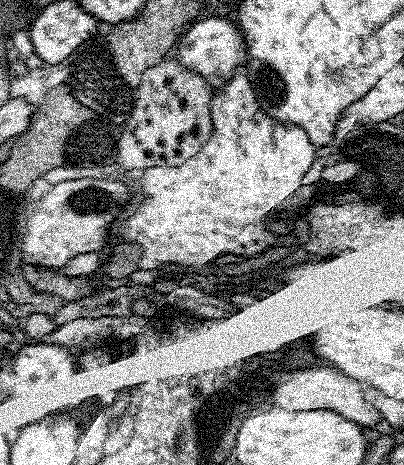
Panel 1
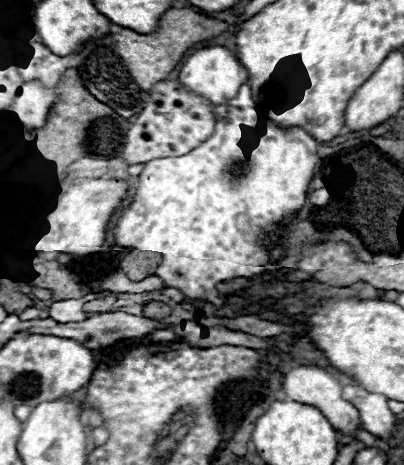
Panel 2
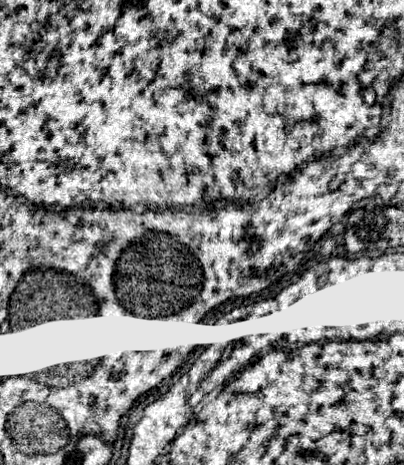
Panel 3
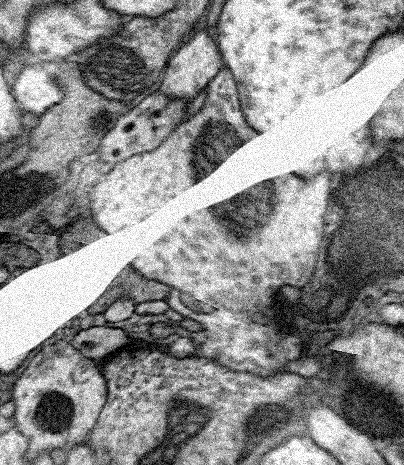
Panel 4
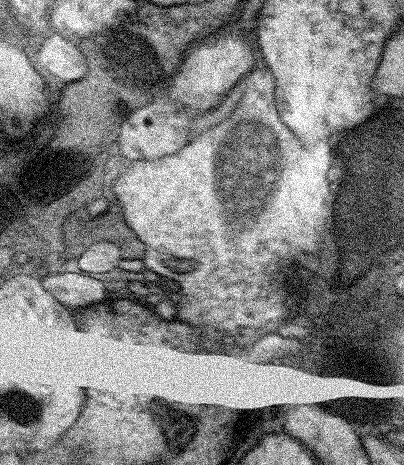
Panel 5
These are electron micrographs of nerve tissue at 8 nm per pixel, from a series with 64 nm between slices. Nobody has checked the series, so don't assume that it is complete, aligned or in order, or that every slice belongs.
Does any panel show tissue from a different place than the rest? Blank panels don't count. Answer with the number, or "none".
3

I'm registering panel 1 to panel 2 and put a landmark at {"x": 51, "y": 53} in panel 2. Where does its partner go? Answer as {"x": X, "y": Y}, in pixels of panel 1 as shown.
{"x": 49, "y": 65}

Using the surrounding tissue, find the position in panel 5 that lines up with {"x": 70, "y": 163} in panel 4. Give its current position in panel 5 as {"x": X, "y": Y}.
{"x": 94, "y": 149}

